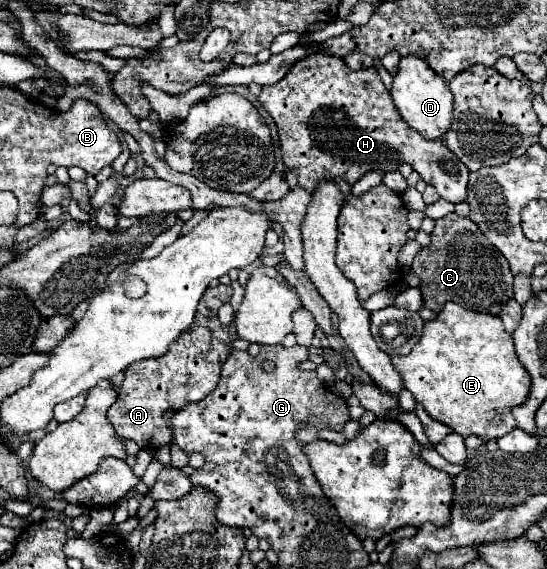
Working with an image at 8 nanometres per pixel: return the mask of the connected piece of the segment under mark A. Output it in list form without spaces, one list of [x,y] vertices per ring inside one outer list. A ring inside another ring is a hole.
[[[230,285],[208,287],[202,295],[192,327],[170,345],[168,353],[158,359],[146,359],[126,369],[126,379],[118,391],[118,401],[108,409],[108,419],[116,433],[124,439],[134,439],[138,447],[162,447],[172,443],[172,435],[164,425],[164,411],[168,407],[184,407],[190,401],[204,399],[220,379],[220,367],[230,355],[230,341],[236,339],[234,327],[224,329],[218,321],[218,309],[232,297]]]

